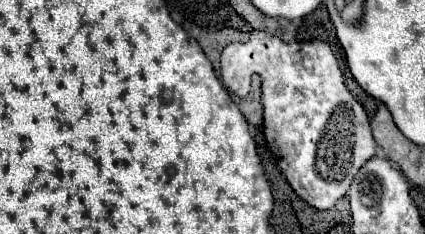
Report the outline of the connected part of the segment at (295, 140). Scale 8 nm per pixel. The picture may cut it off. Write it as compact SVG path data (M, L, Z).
M255 30L249 42L229 44L221 54L221 82L225 86L227 78L243 74L259 74L263 78L263 134L271 152L277 156L277 164L287 182L309 206L317 210L331 210L337 200L347 194L357 170L377 154L377 142L371 134L369 118L363 106L345 88L343 74L331 48L319 40L287 44L269 32Z

